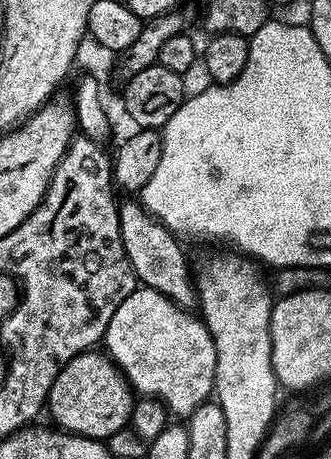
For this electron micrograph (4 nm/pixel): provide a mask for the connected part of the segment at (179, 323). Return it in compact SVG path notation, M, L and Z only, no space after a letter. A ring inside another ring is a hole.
M140 285L129 296L125 296L125 300L121 300L117 312L113 312L113 320L109 320L105 350L125 375L136 395L158 398L172 415L189 416L200 404L212 397L217 372L217 352L213 336L190 309L183 309L151 287Z

